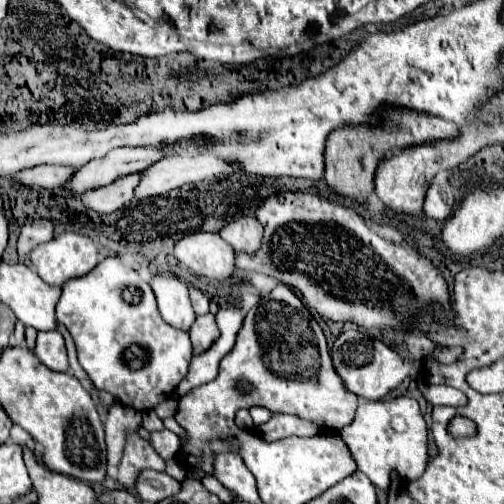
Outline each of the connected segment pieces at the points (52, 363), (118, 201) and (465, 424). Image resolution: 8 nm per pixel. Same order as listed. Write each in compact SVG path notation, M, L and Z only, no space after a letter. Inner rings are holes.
M57 330L51 332L39 332L37 334L37 346L35 346L35 356L51 370L55 372L67 372L69 362L67 362L67 350L65 350L65 340Z
M129 174L129 176L117 178L107 186L87 190L81 198L85 206L89 206L99 214L115 212L133 200L133 192L139 186L139 182L141 182L141 174Z
M457 416L455 422L451 422L451 432L457 436L473 436L475 434L475 424L463 416Z

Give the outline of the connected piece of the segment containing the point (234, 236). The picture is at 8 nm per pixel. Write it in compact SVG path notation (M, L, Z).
M241 216L229 222L229 226L223 226L223 230L219 230L219 236L229 242L235 252L255 254L263 240L263 226L253 216Z

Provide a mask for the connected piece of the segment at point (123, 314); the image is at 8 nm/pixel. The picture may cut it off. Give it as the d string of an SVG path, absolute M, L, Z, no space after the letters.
M105 258L89 274L85 274L85 278L69 278L57 302L57 320L71 332L77 346L79 364L93 384L99 390L113 394L123 406L135 408L139 412L153 410L177 388L187 374L193 356L189 334L163 322L151 286L141 280L133 268L123 266L119 258Z

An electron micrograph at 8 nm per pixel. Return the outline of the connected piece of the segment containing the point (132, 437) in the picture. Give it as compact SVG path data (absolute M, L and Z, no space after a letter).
M129 432L127 442L125 442L125 450L123 450L123 458L119 464L117 480L127 490L133 490L137 474L143 468L151 468L151 470L161 472L161 470L165 470L165 460L161 460L161 456L137 432Z

